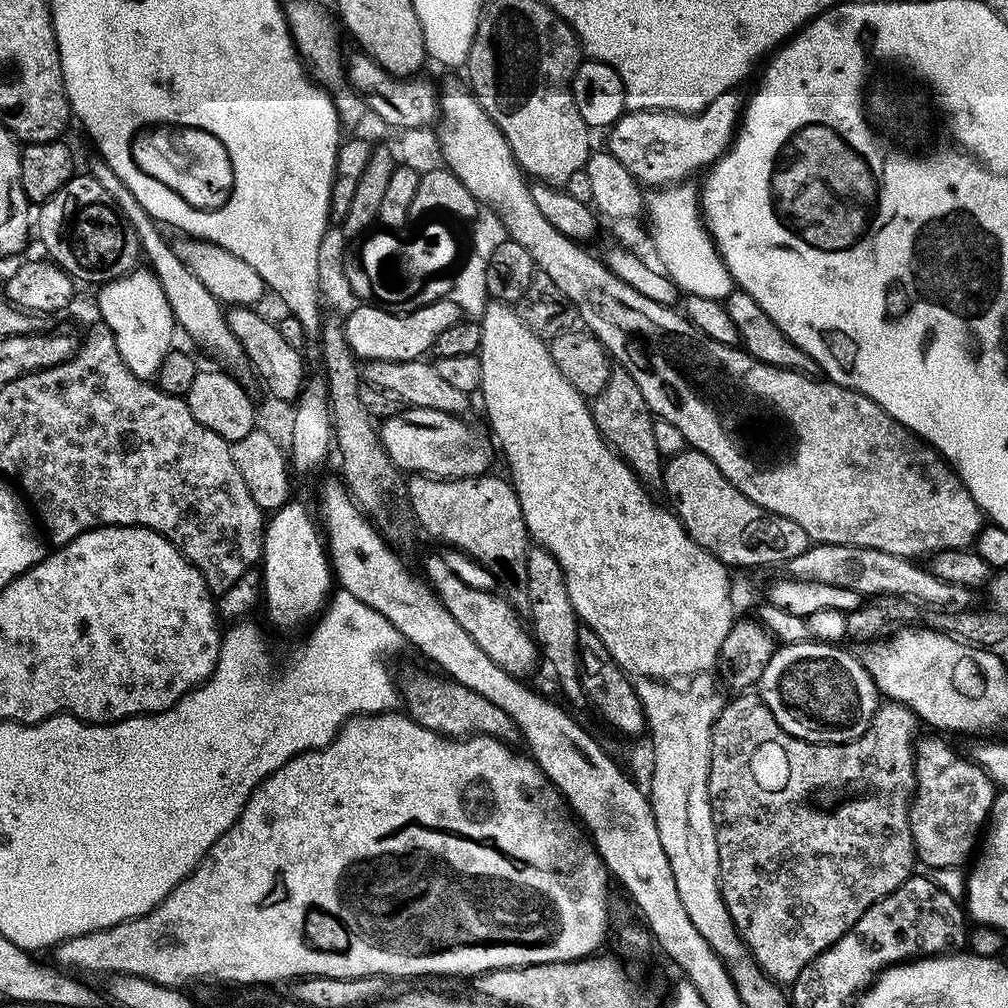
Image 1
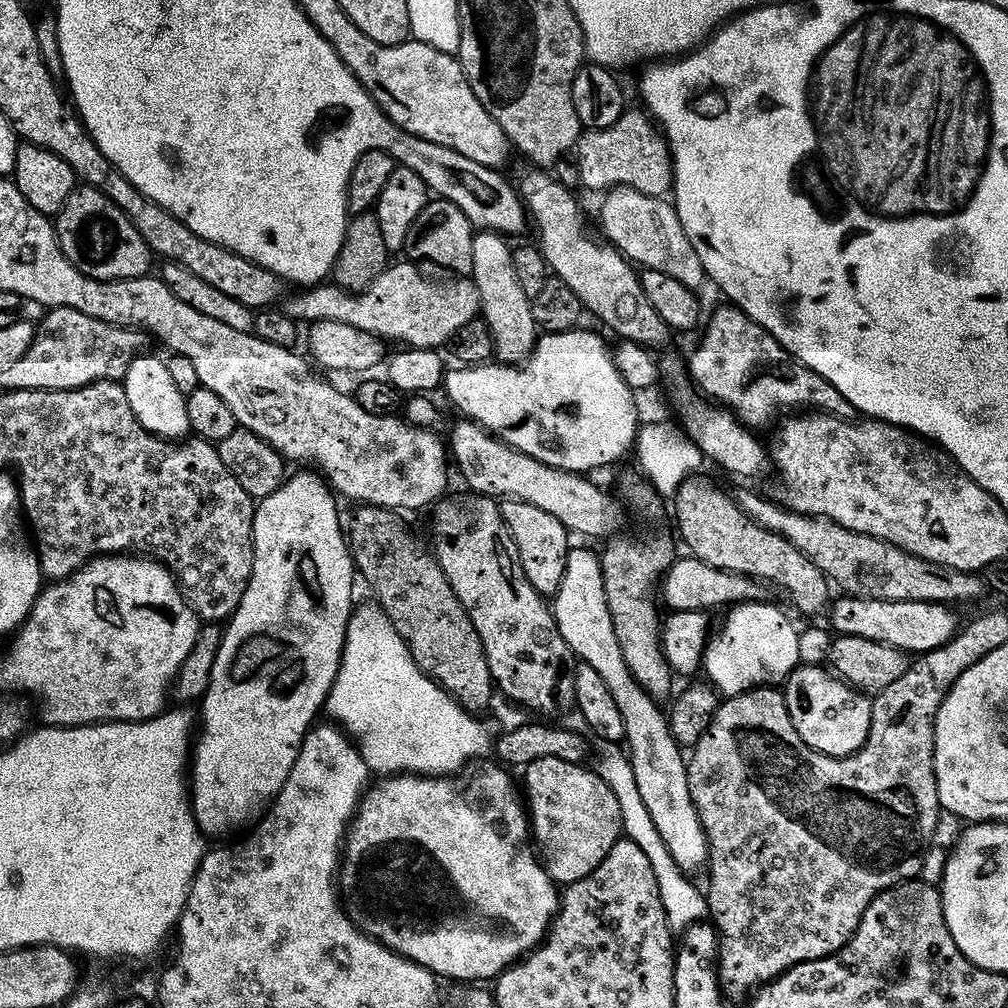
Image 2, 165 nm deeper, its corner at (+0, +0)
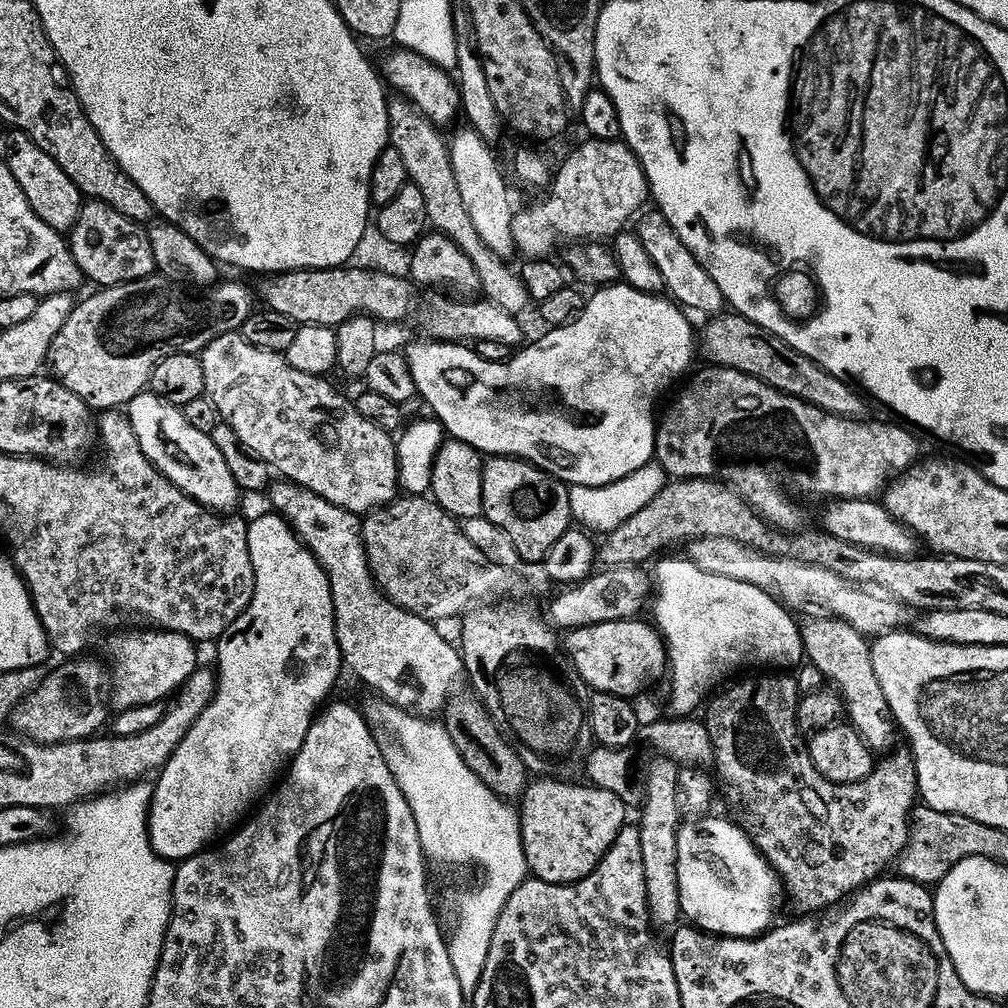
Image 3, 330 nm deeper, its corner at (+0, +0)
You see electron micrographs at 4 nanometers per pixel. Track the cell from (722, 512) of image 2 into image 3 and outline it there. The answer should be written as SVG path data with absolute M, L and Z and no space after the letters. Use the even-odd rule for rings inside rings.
M835 618L805 619L800 632L807 663L816 666L825 681L839 692L840 699L844 701L847 723L868 743L873 753L880 754L891 749L894 733L892 711L888 708L886 694L882 694L882 686L878 686L878 677L872 665L872 650L866 637Z

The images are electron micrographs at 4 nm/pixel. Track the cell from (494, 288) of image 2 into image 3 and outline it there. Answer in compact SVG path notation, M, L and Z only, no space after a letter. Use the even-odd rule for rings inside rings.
M462 126L448 140L450 166L454 166L458 190L462 193L462 202L470 214L474 230L478 230L478 238L482 238L482 242L490 246L494 254L508 258L516 252L512 234L514 205L508 197L508 184L504 181L504 172L492 151L493 147L469 126Z

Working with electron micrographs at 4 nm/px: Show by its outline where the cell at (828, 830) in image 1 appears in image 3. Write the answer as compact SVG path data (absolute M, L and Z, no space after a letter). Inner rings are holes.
M774 674L778 676L756 676L753 678L753 680L744 680L741 682L741 684L736 684L733 686L733 688L728 688L725 690L724 693L721 694L721 696L718 696L719 694L713 695L711 699L707 701L706 709L708 708L708 716L706 715L706 723L708 726L708 733L710 734L710 742L712 743L712 758L714 761L714 769L716 768L715 775L718 777L720 775L720 780L722 783L725 784L726 787L729 788L730 791L733 792L734 795L736 795L736 800L738 803L741 804L742 807L745 808L746 811L748 811L748 824L746 823L747 831L750 833L750 837L752 840L752 843L755 844L757 850L765 857L767 860L769 866L773 869L773 871L776 872L776 875L779 876L780 880L782 881L782 888L783 891L786 893L788 892L788 896L790 899L793 900L796 904L801 904L802 907L806 908L804 910L828 910L832 907L831 904L834 904L833 906L839 905L839 900L845 896L845 898L851 897L854 892L864 887L864 885L871 882L871 880L877 879L885 871L884 868L889 865L891 865L897 858L900 856L900 851L903 850L903 848L906 846L906 842L908 841L908 825L910 823L910 817L912 815L912 809L917 807L918 804L918 789L916 786L916 763L914 762L914 758L912 757L911 751L907 747L901 746L900 749L897 747L895 750L889 751L887 755L885 755L883 758L885 760L877 759L875 761L872 773L865 778L865 780L859 780L858 782L850 782L849 784L836 784L833 782L833 780L827 780L826 777L820 773L816 767L812 765L812 759L810 758L810 754L808 753L808 746L805 740L805 737L802 735L800 727L796 725L796 702L798 699L798 691L796 686L796 678L795 675L792 674Z

